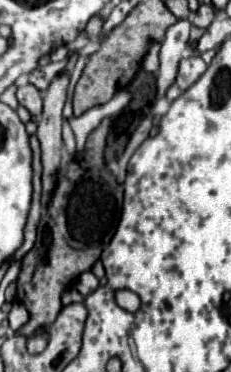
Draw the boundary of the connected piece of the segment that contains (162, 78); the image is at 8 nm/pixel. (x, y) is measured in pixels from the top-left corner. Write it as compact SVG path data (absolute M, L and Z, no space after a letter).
M177 20L165 34L159 50L159 70L157 70L157 98L163 98L167 88L175 82L181 54L189 46L189 20Z

